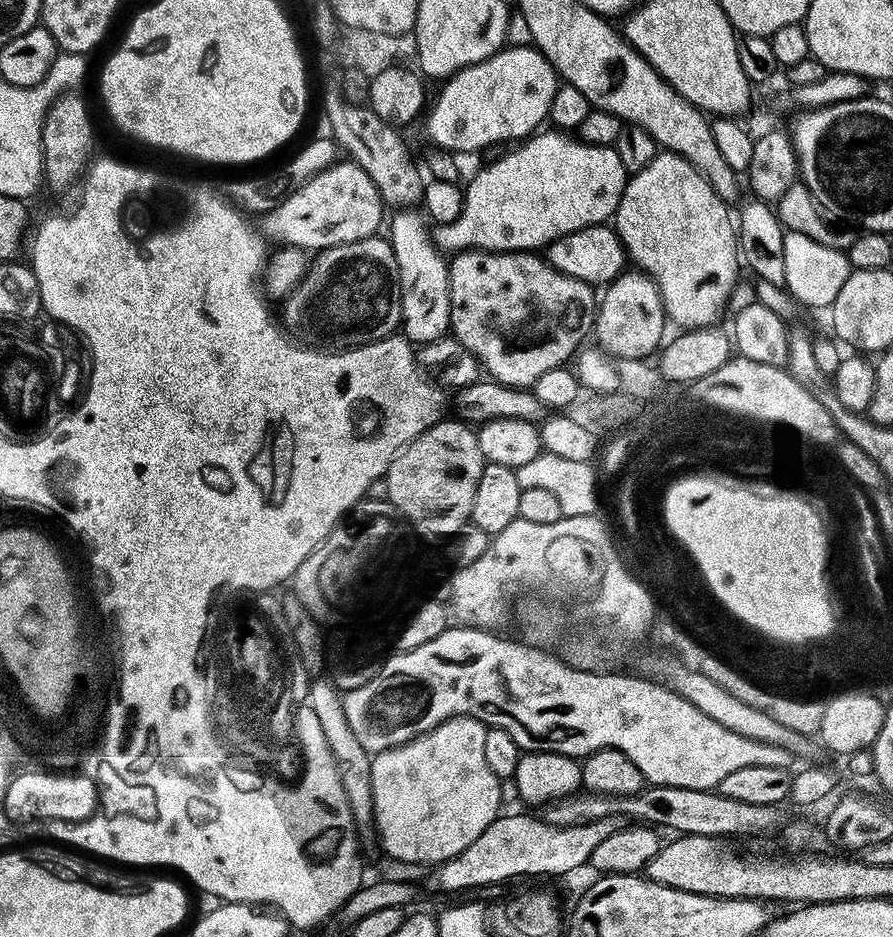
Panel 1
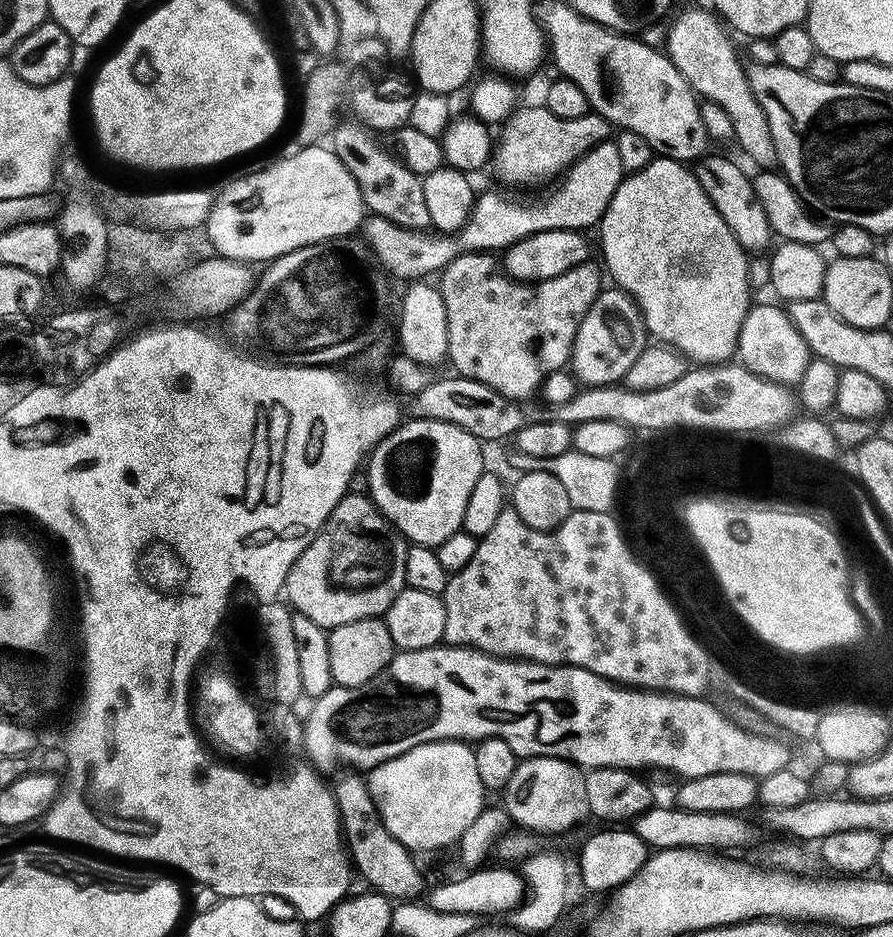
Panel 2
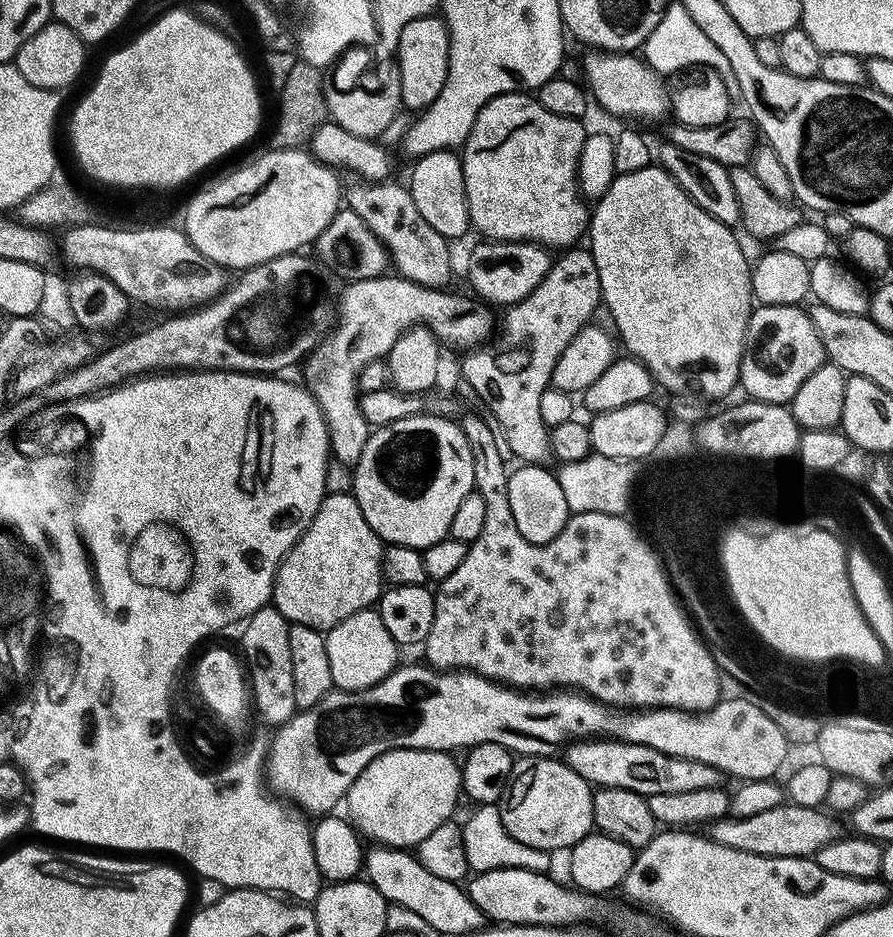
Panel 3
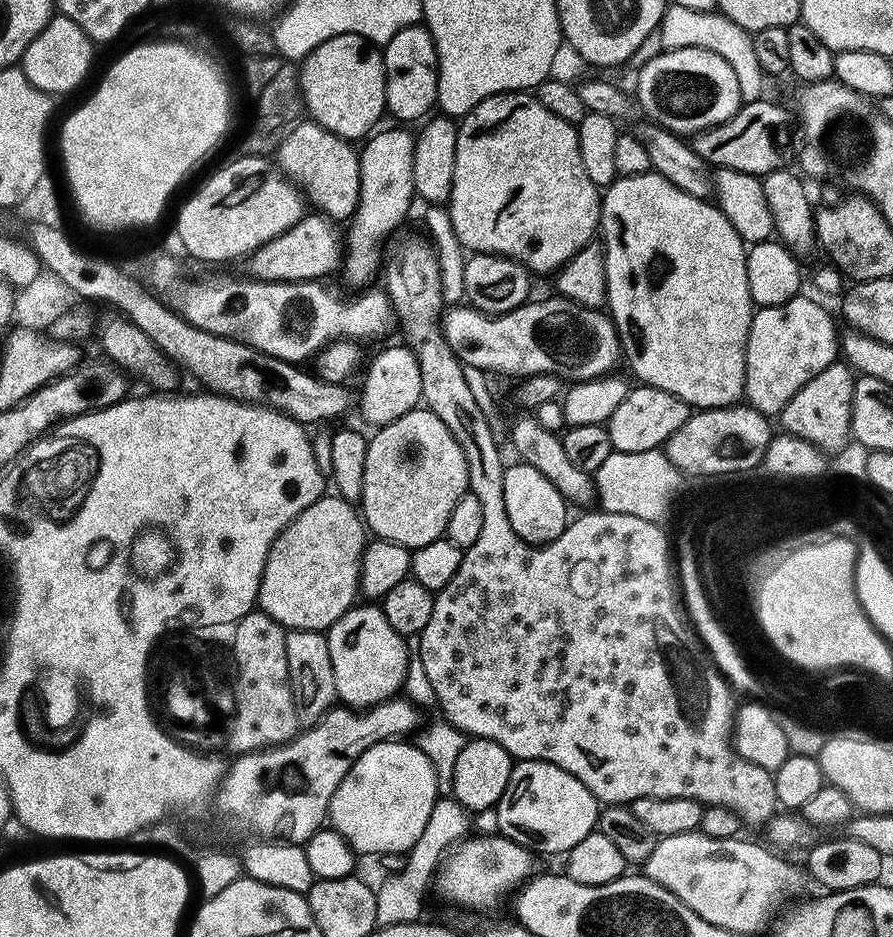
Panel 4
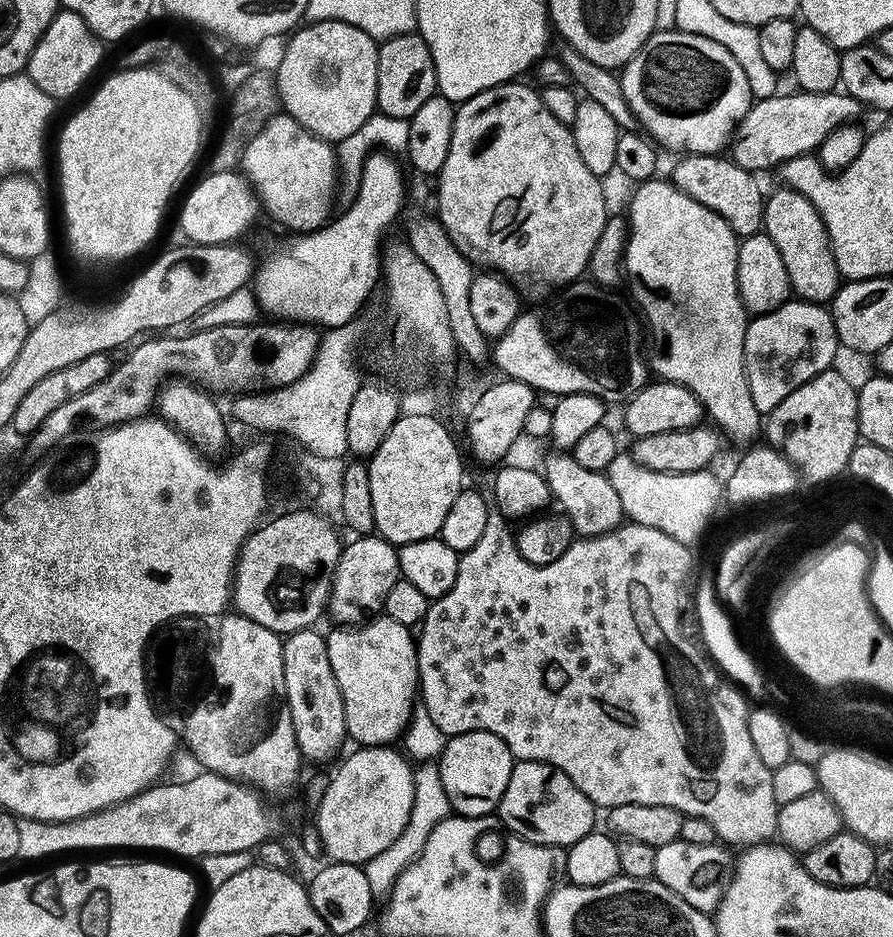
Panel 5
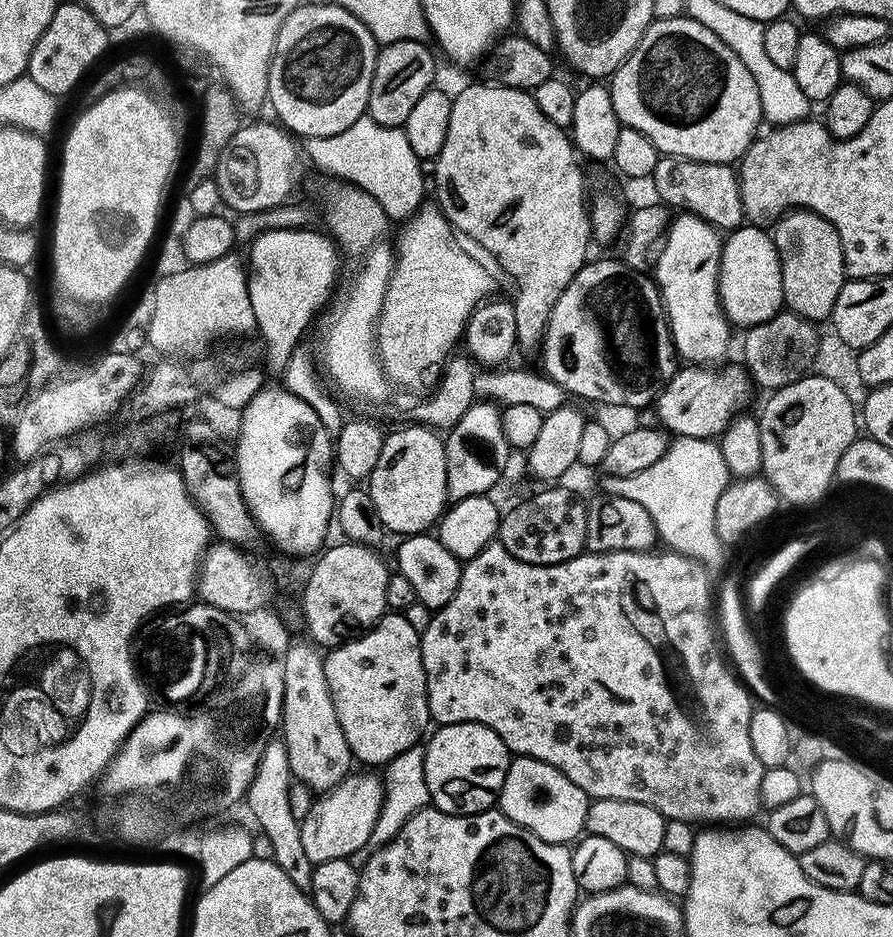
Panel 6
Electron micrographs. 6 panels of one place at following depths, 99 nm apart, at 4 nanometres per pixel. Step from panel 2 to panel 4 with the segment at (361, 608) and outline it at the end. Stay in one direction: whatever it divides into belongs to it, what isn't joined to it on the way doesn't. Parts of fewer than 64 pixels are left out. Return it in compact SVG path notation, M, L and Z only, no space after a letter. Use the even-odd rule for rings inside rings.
M325 494L315 500L294 522L280 531L270 546L262 582L256 595L259 611L270 614L286 630L314 630L327 633L357 603L360 590L360 563L366 543L366 525L357 505L335 494Z

